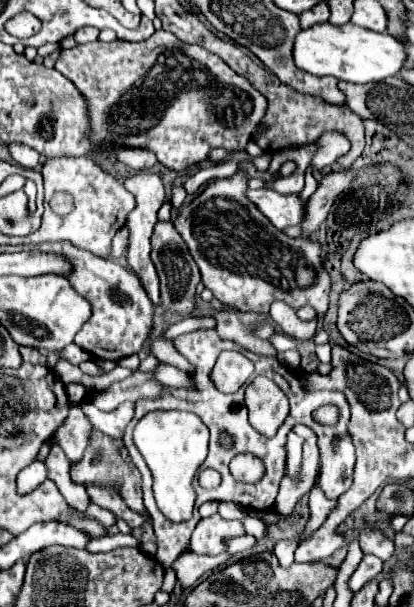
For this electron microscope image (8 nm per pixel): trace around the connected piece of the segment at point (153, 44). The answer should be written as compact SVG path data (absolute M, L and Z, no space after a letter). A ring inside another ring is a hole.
M156 30L148 40L144 42L126 42L126 40L114 40L114 42L90 42L90 44L78 44L70 50L60 50L60 58L56 60L56 66L54 66L58 72L62 72L68 80L72 80L76 84L76 88L90 100L90 124L94 128L94 136L98 136L98 140L114 140L114 144L134 144L138 148L148 148L152 150L156 156L158 156L158 162L162 162L166 168L172 168L172 170L186 170L188 166L192 164L198 164L206 158L206 154L214 148L224 148L224 150L230 150L230 152L240 152L240 150L246 150L246 144L250 142L258 122L262 120L264 112L266 112L266 98L262 98L262 94L252 88L252 84L238 76L224 60L220 60L216 54L204 50L202 46L198 44L186 44L182 40L178 40L174 34L166 32L166 30ZM160 54L168 54L164 56L164 64L158 64L158 56Z

